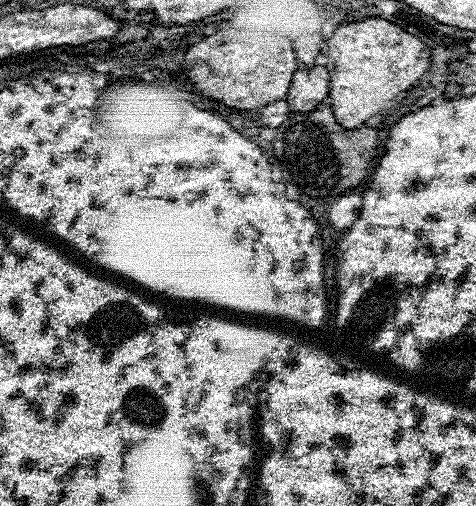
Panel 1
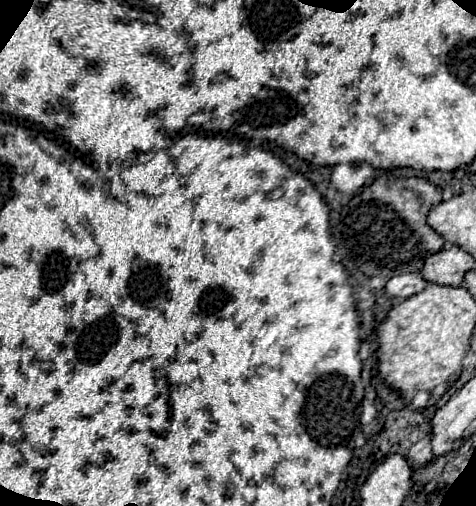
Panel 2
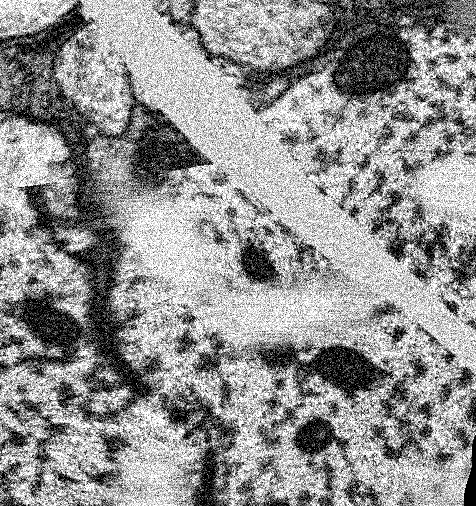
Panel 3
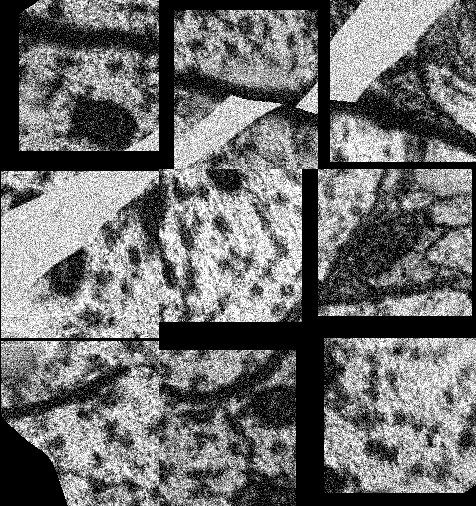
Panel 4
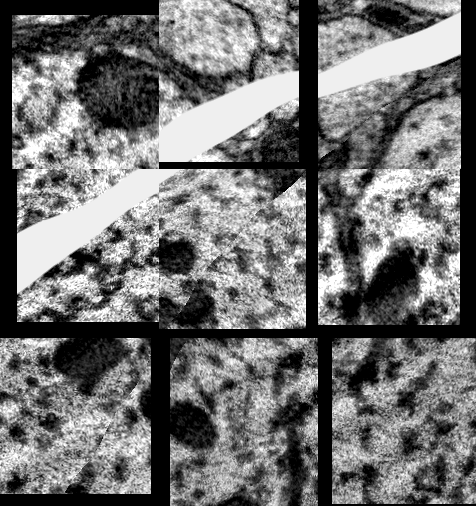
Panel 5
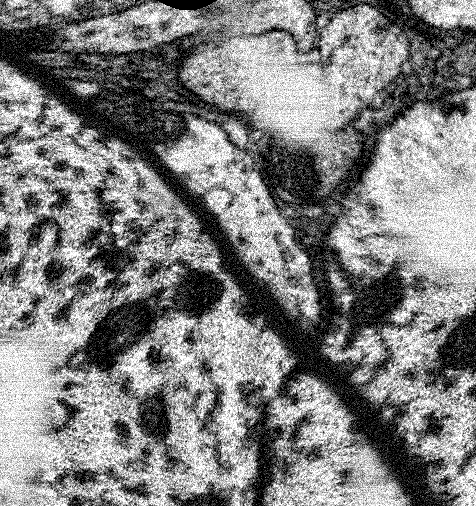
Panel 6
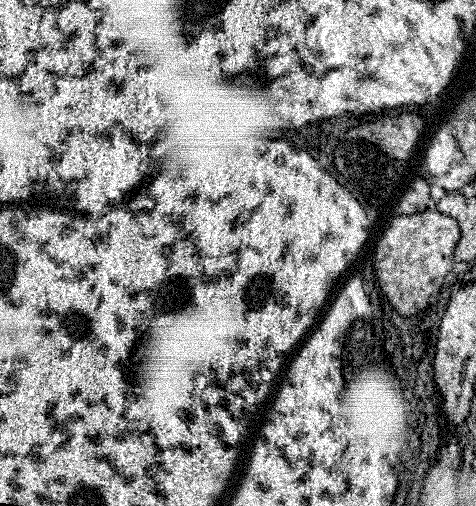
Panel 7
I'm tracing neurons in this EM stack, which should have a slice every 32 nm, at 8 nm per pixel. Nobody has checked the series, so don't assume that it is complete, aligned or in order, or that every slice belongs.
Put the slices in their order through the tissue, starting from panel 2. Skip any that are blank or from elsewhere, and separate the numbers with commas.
2, 5, 1, 3, 4, 7, 6

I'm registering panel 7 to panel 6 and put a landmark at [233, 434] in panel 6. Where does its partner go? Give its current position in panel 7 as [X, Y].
[72, 244]

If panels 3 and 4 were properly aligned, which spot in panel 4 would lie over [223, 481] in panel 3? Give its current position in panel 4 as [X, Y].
[86, 373]

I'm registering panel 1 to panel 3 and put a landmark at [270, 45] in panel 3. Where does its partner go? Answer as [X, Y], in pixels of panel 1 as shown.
[242, 84]

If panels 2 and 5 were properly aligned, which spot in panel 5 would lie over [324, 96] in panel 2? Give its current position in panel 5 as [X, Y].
[421, 237]

